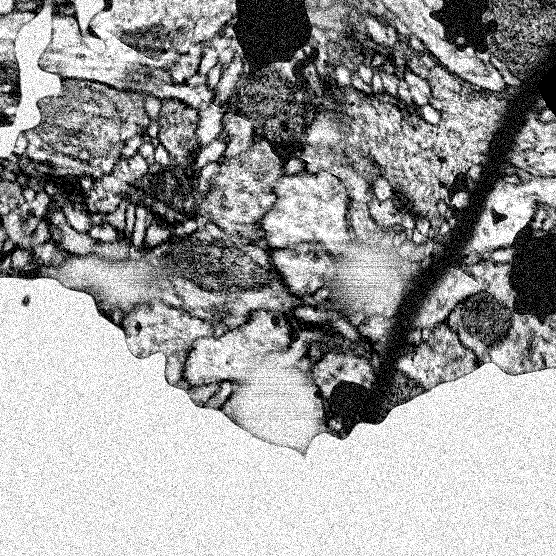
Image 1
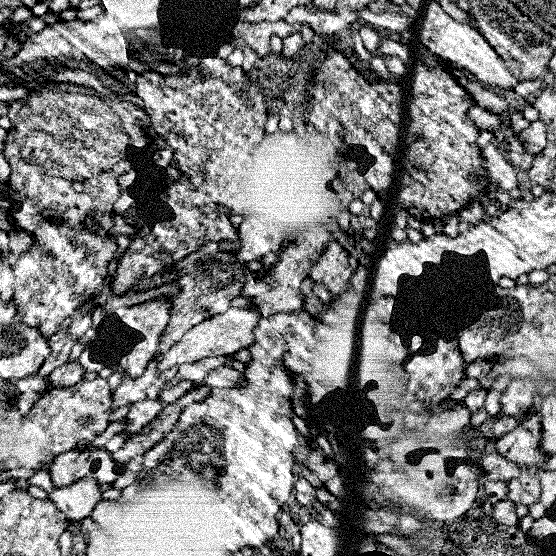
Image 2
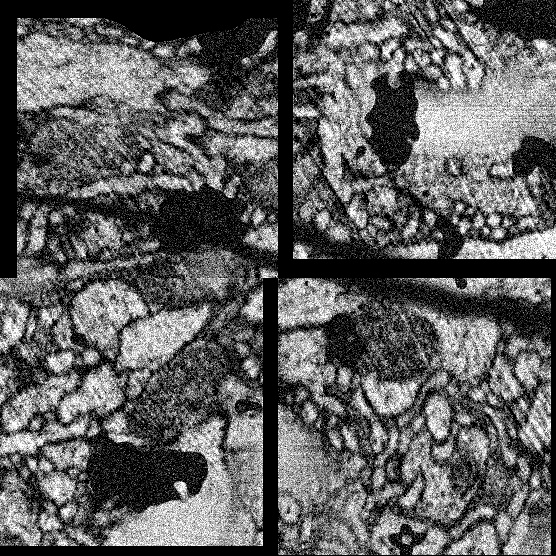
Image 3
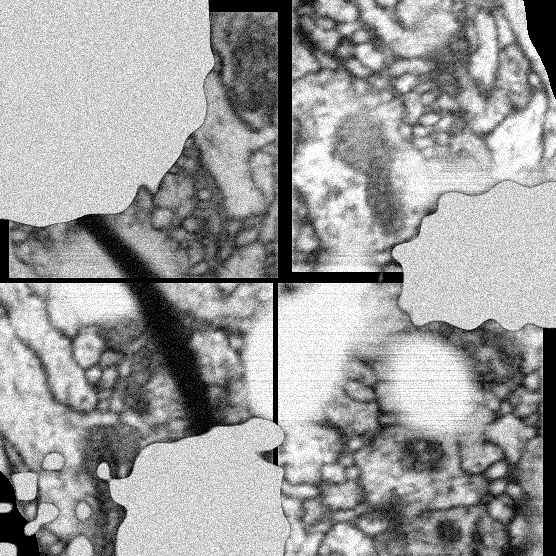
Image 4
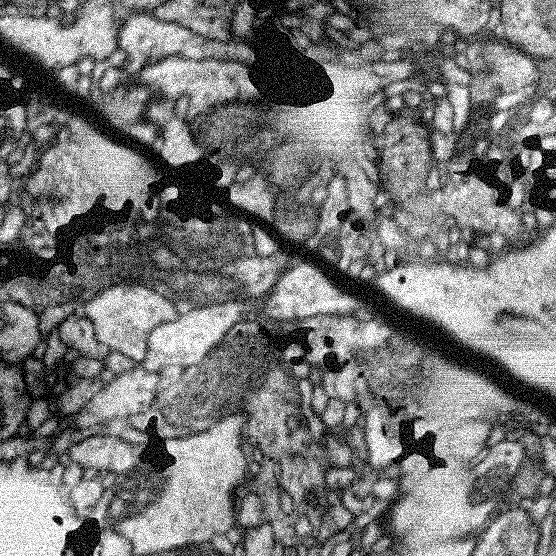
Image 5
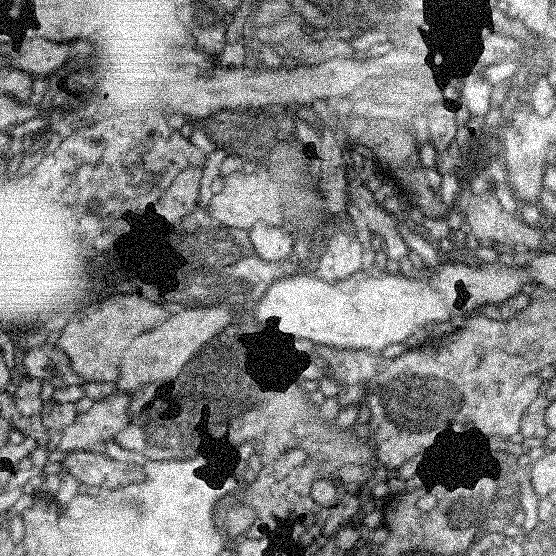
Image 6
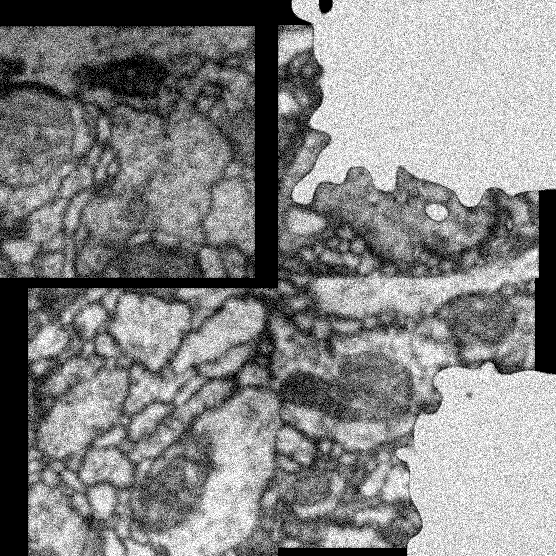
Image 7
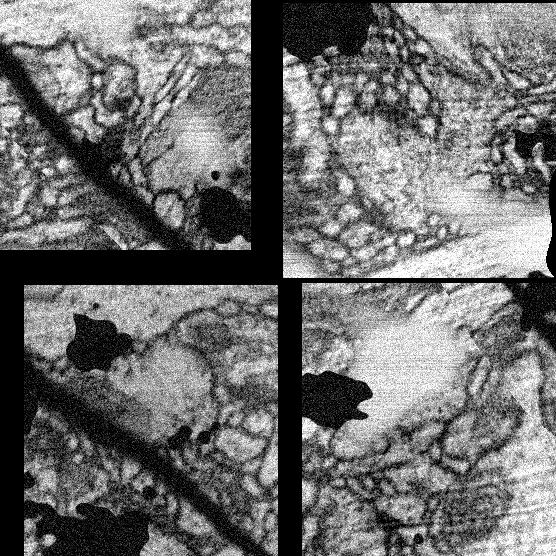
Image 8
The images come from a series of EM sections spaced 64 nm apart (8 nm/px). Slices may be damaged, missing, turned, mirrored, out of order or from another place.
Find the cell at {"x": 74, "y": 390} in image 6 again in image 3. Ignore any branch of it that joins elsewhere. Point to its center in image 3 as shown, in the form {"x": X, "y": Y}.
{"x": 61, "y": 362}

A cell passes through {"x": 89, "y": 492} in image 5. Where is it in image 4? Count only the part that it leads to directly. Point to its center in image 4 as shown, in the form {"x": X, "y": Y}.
{"x": 508, "y": 431}

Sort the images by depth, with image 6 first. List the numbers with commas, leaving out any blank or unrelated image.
6, 5, 3, 8, 1, 7, 2, 4

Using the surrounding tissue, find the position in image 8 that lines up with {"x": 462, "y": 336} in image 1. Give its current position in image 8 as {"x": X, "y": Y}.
{"x": 183, "y": 352}

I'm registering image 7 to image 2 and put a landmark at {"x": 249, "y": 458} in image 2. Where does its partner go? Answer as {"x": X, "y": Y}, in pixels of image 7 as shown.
{"x": 239, "y": 456}

